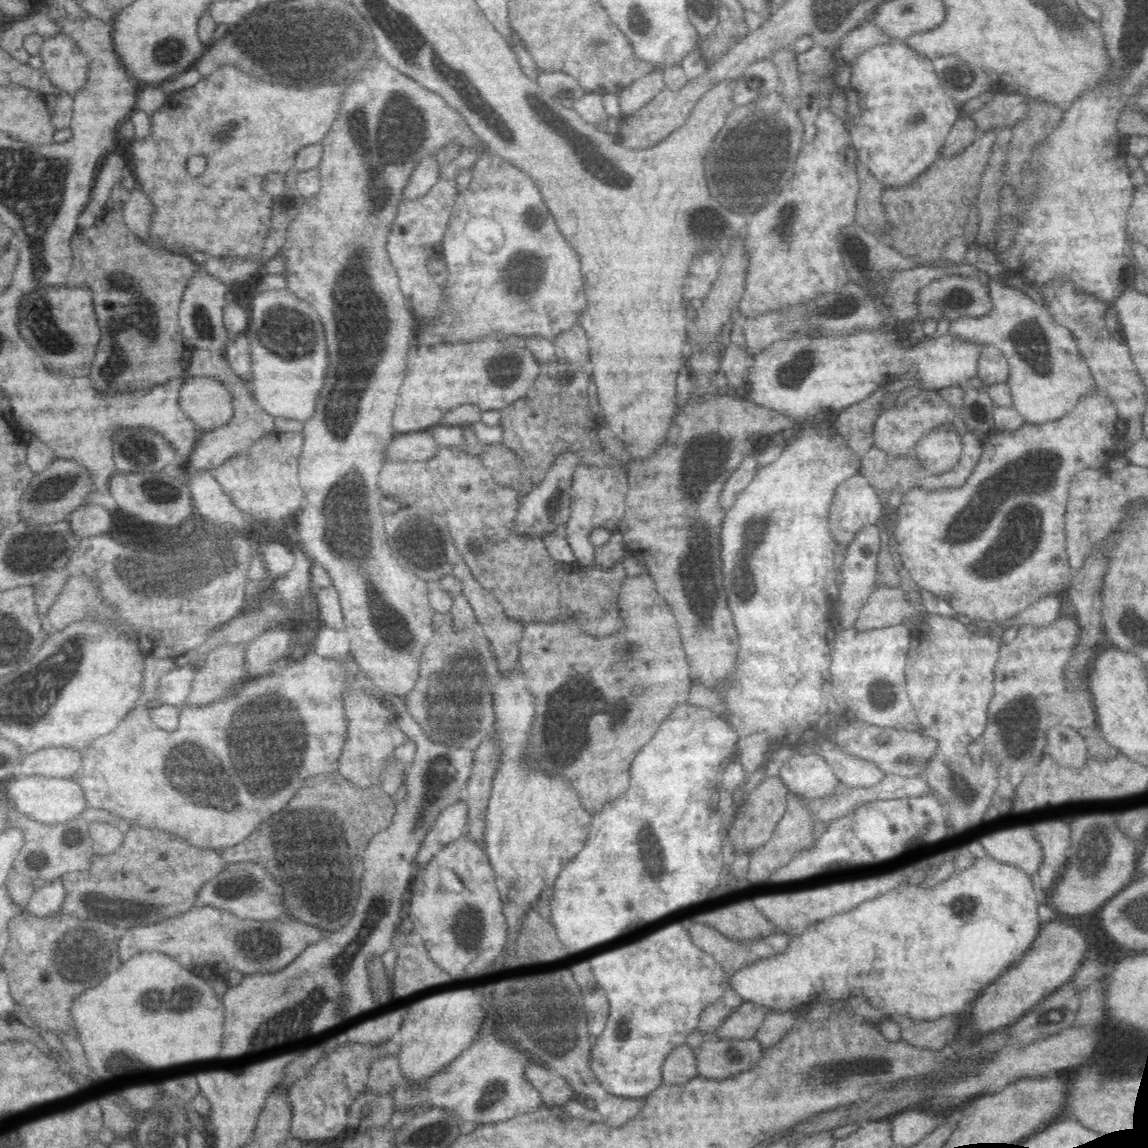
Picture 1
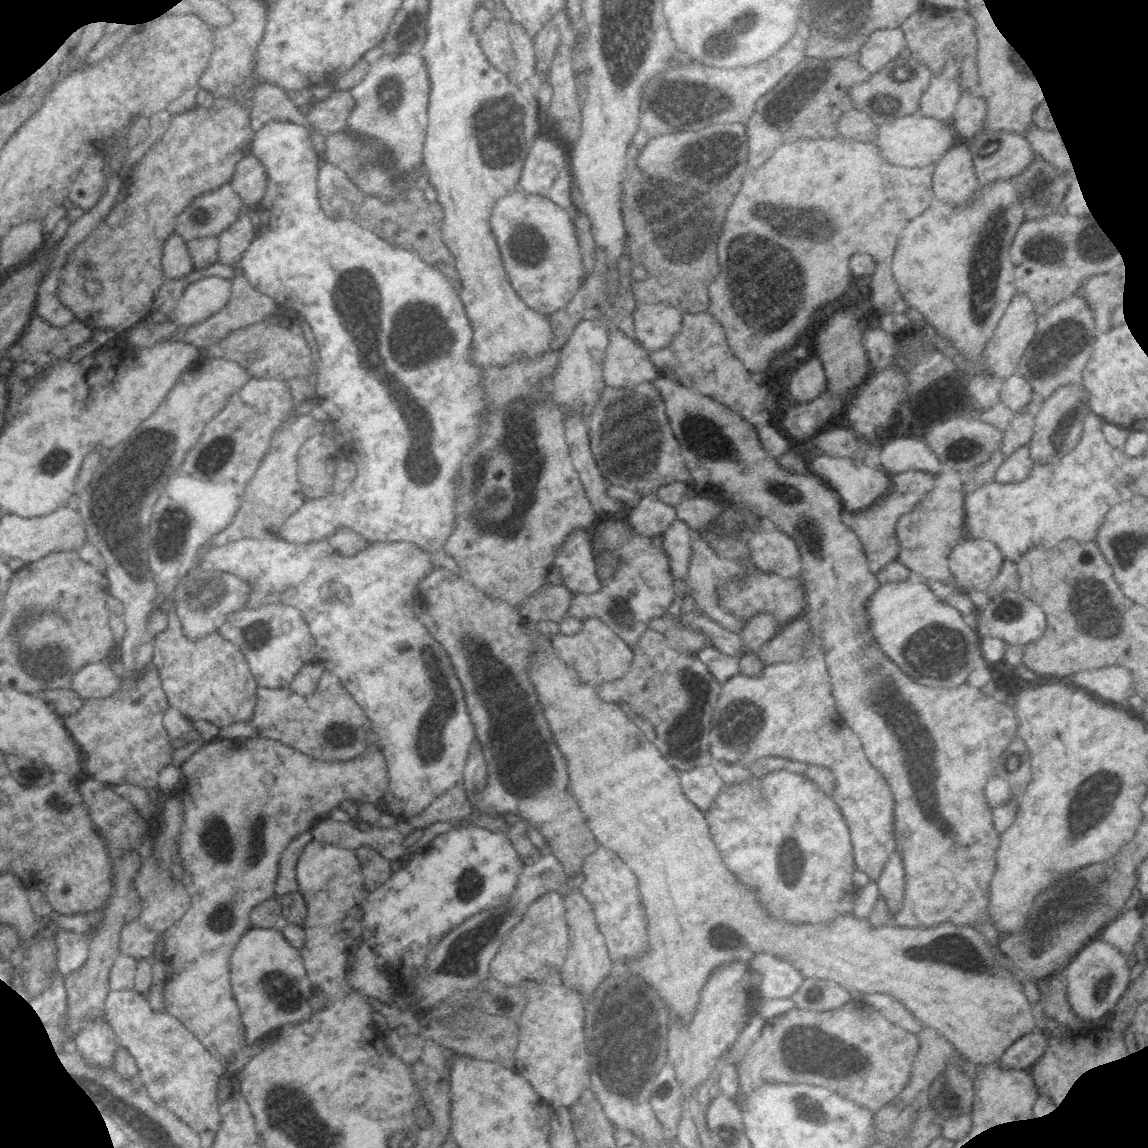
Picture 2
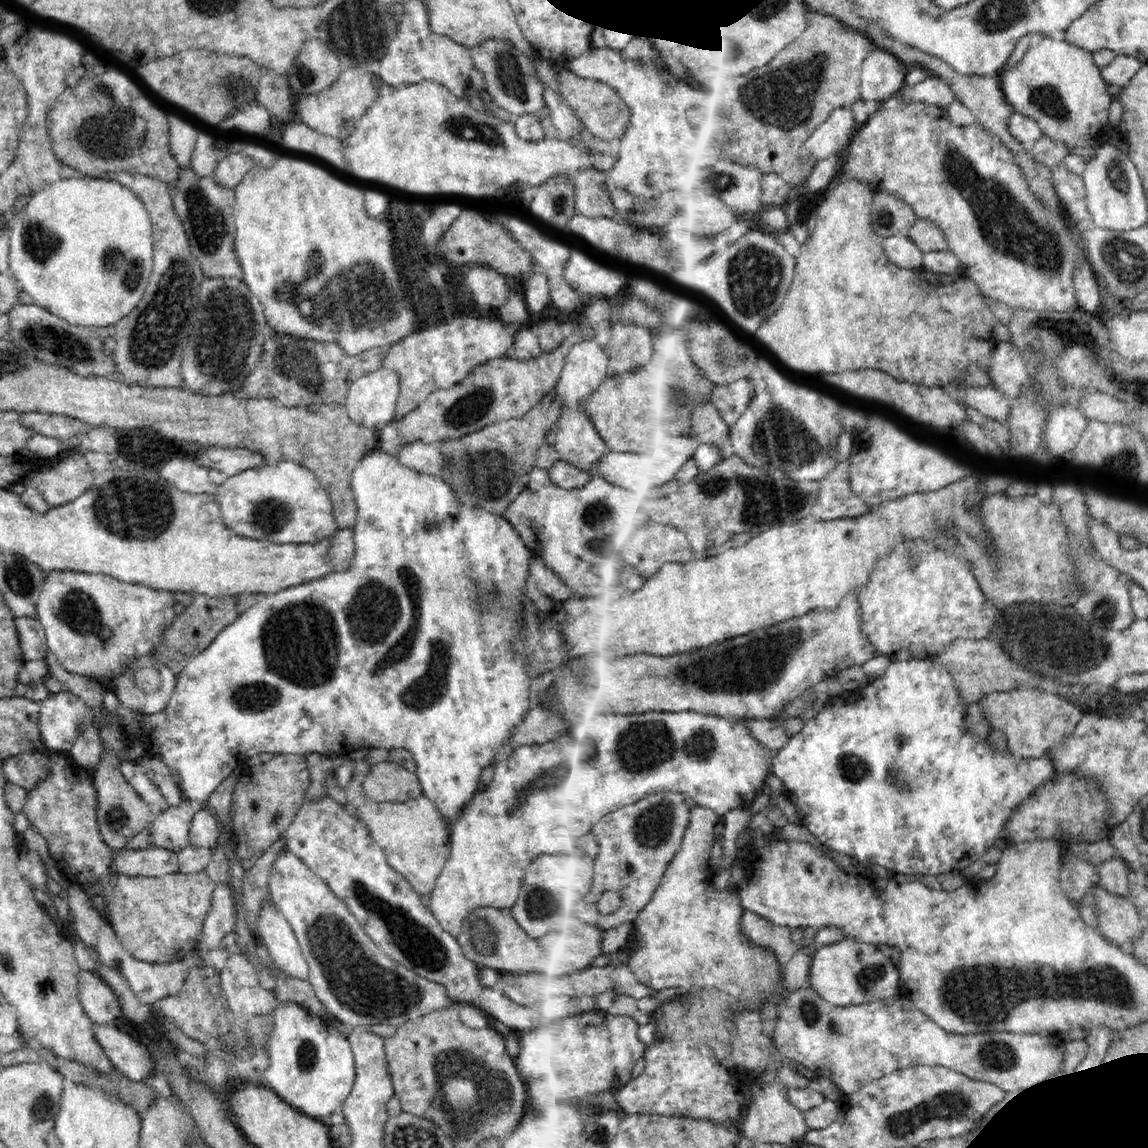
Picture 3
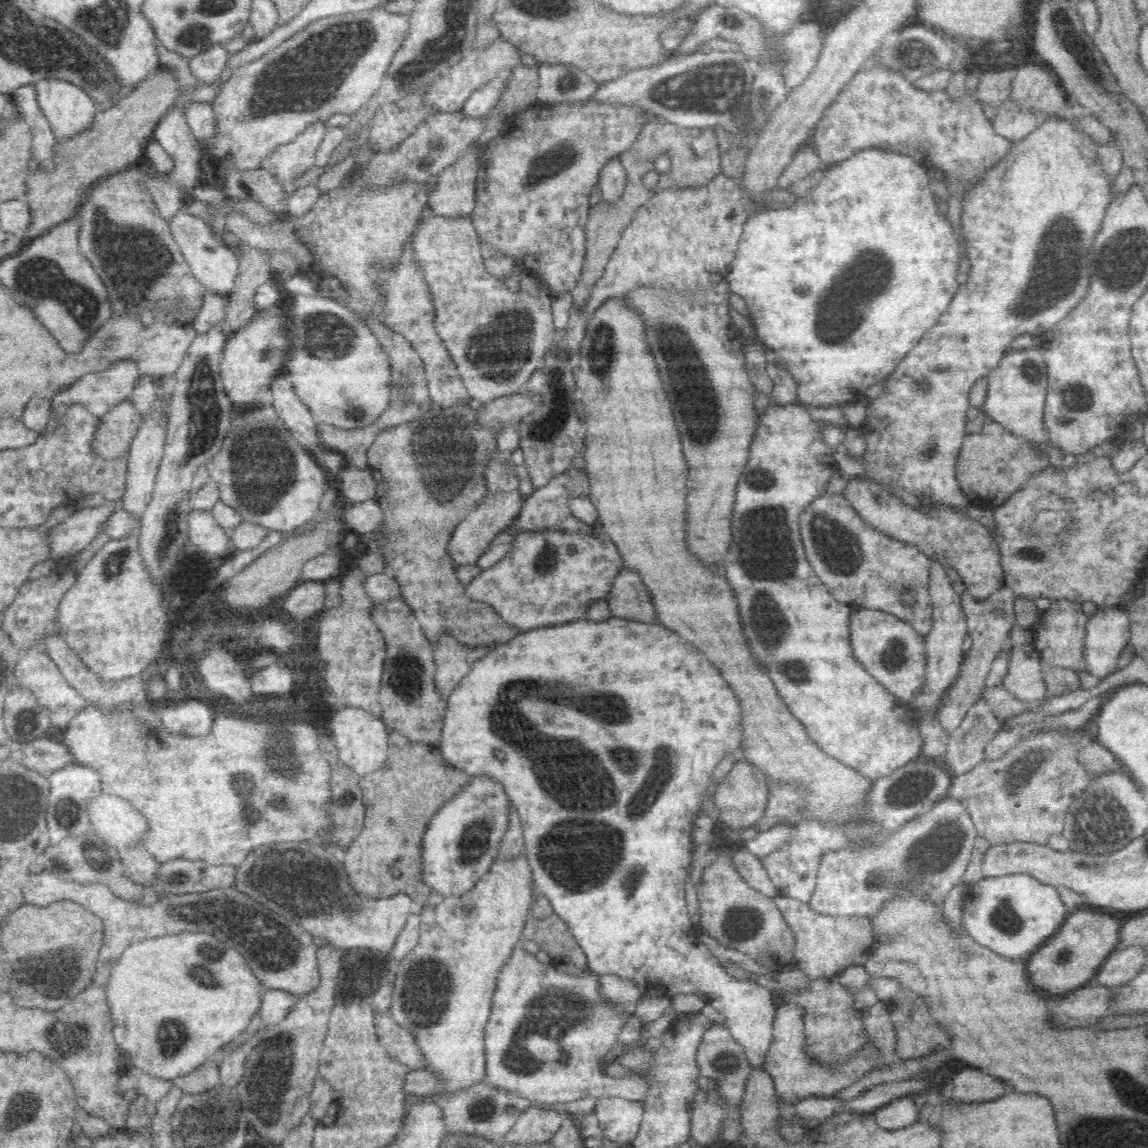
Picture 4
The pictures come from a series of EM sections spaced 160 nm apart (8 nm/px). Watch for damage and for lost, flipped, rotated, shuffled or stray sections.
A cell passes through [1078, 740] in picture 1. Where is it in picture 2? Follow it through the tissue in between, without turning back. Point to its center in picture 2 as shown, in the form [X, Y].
[98, 680]

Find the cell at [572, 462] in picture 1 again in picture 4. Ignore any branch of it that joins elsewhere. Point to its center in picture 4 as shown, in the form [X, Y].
[549, 578]

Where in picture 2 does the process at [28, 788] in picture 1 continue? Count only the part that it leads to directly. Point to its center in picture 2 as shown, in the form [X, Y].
[910, 141]

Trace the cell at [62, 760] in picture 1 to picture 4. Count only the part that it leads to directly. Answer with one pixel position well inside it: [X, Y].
[37, 672]

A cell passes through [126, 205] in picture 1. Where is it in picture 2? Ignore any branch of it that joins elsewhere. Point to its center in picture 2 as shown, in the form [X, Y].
[1114, 684]

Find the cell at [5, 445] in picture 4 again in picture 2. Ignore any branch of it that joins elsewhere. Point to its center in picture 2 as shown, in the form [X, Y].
[1026, 505]

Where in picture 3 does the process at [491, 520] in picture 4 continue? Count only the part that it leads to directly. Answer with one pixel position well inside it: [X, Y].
[575, 438]

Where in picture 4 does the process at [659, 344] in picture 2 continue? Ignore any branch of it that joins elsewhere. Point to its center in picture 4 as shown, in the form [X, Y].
[362, 739]

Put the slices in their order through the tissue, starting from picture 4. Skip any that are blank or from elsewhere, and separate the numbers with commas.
4, 3, 2, 1

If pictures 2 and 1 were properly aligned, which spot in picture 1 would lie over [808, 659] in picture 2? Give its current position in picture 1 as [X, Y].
[410, 390]

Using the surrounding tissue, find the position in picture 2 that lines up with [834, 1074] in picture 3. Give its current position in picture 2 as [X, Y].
[170, 978]

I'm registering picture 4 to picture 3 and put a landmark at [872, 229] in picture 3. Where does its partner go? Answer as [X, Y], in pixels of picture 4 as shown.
[280, 211]

